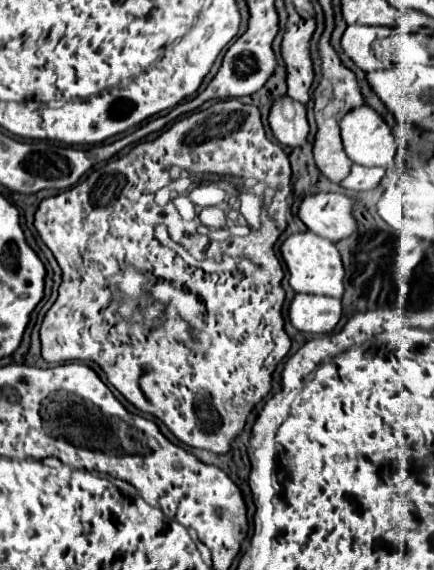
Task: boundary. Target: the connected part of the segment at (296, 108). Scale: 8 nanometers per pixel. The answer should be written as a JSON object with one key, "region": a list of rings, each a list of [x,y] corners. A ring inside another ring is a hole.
{"region":[[[282,97],[272,105],[270,111],[270,127],[280,145],[286,147],[302,147],[310,133],[310,125],[306,119],[306,107],[290,97]]]}

